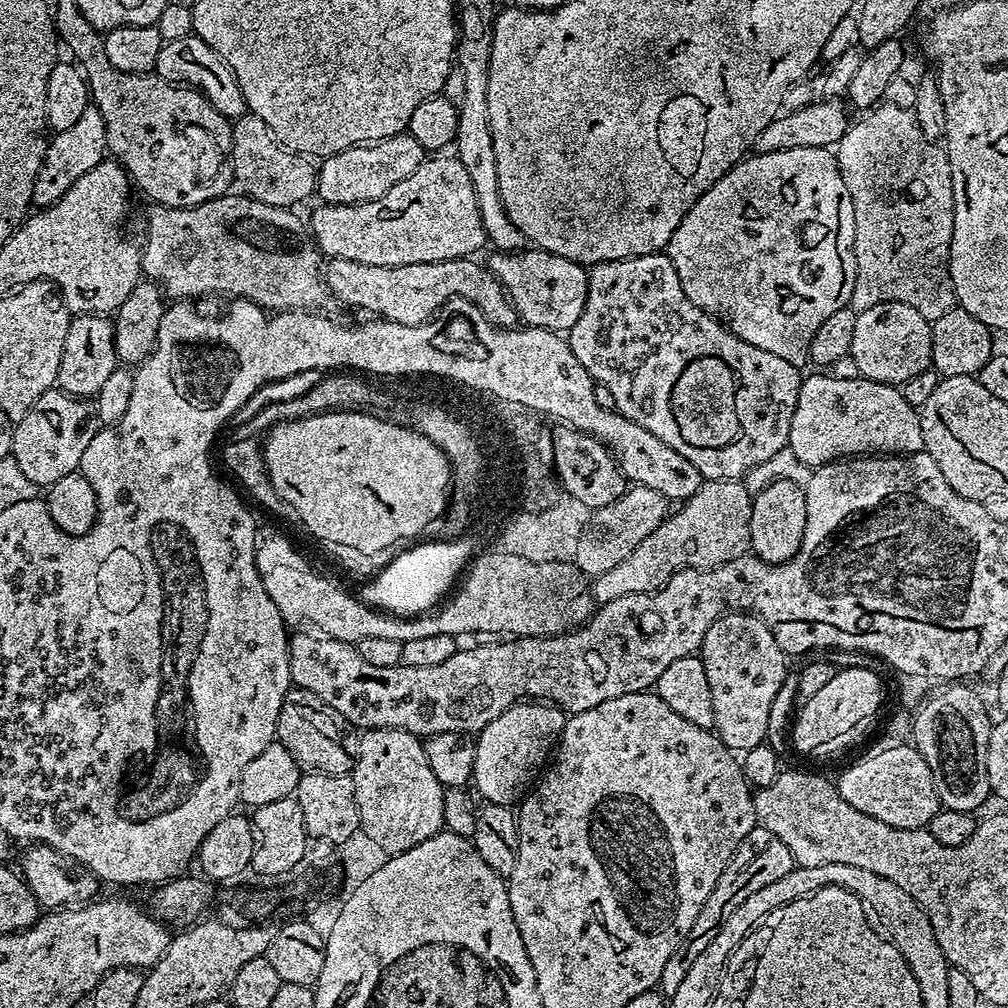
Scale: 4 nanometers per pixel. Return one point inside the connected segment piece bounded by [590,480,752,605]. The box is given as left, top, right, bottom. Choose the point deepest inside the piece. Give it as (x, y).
(711, 528)

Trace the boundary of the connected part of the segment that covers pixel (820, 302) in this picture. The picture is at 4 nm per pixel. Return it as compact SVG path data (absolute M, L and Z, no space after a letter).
M799 148L749 155L734 165L722 178L718 178L718 182L711 184L696 199L694 206L690 206L682 222L678 222L678 230L674 230L666 254L678 274L678 282L682 284L686 298L690 298L694 306L698 306L703 312L720 321L728 331L742 338L742 342L750 342L750 346L758 346L758 350L766 350L769 354L778 354L778 358L786 358L786 362L791 364L807 365L810 360L808 347L814 334L818 334L818 326L822 326L822 322L826 322L826 318L830 318L834 310L842 310L852 303L856 277L854 206L846 190L846 182L840 173L840 164L827 148Z

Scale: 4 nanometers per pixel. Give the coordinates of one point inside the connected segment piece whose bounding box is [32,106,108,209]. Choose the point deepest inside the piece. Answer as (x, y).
(69, 153)

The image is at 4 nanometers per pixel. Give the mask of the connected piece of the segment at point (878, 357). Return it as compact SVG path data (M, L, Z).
M882 302L856 312L851 356L865 380L899 386L932 363L932 326L906 302Z

